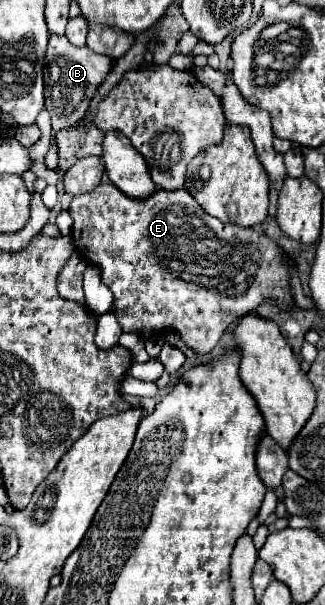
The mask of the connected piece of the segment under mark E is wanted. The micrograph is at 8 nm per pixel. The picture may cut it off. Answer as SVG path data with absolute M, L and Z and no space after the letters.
M99 184L93 192L73 198L69 214L73 216L73 232L71 234L73 234L73 240L75 240L77 248L81 250L81 254L89 262L99 266L103 284L113 292L115 316L117 316L123 332L133 332L133 334L139 334L141 338L147 340L147 338L159 336L163 330L173 330L197 354L209 354L215 348L215 344L219 342L221 334L229 328L229 324L235 322L239 316L245 316L247 312L255 310L265 298L269 298L269 294L273 294L273 300L281 302L281 306L287 306L293 300L291 290L289 290L289 276L287 276L285 264L281 260L283 250L269 236L265 236L263 232L259 232L255 228L241 228L241 226L235 226L235 224L225 224L225 222L205 214L205 210L201 210L201 206L197 206L195 198L187 190L155 190L147 198L131 198L131 196L123 194L115 184Z

